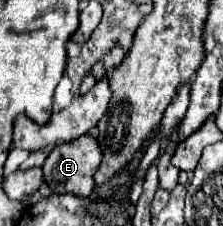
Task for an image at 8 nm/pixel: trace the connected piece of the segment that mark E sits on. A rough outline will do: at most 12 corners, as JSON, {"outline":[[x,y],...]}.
{"outline":[[92,136],[58,144],[44,162],[54,194],[88,198],[102,150]]}

